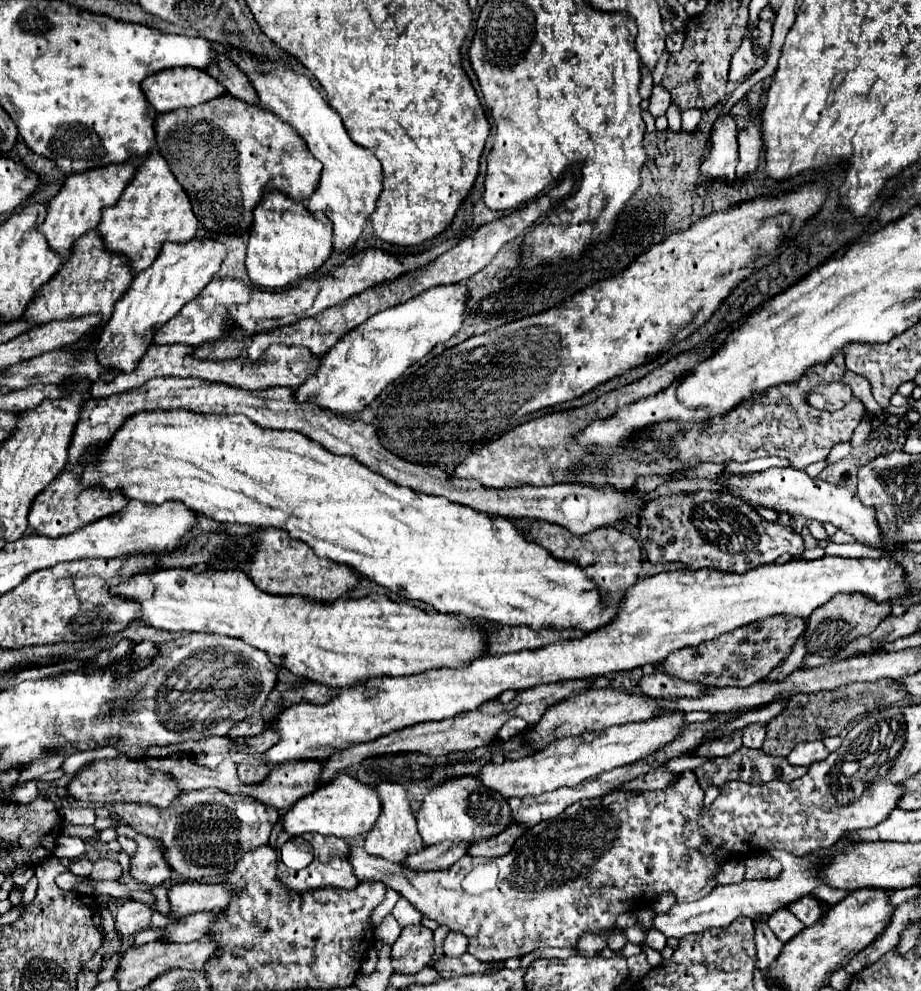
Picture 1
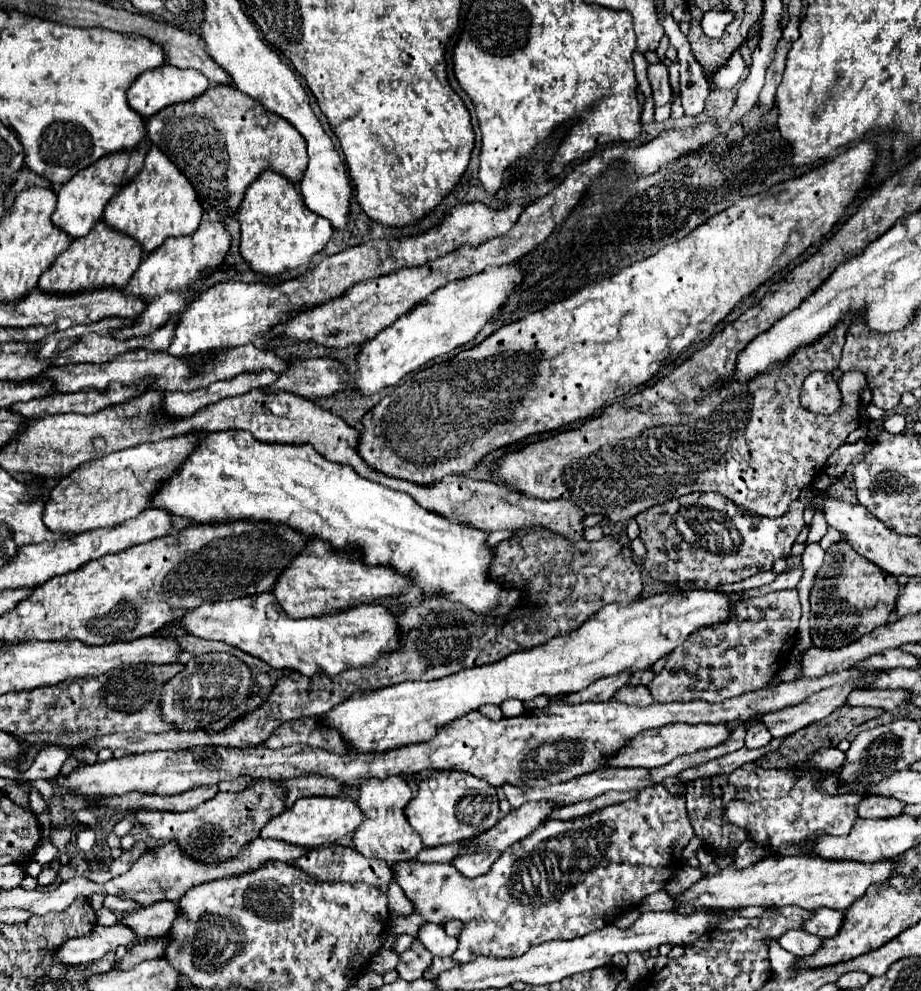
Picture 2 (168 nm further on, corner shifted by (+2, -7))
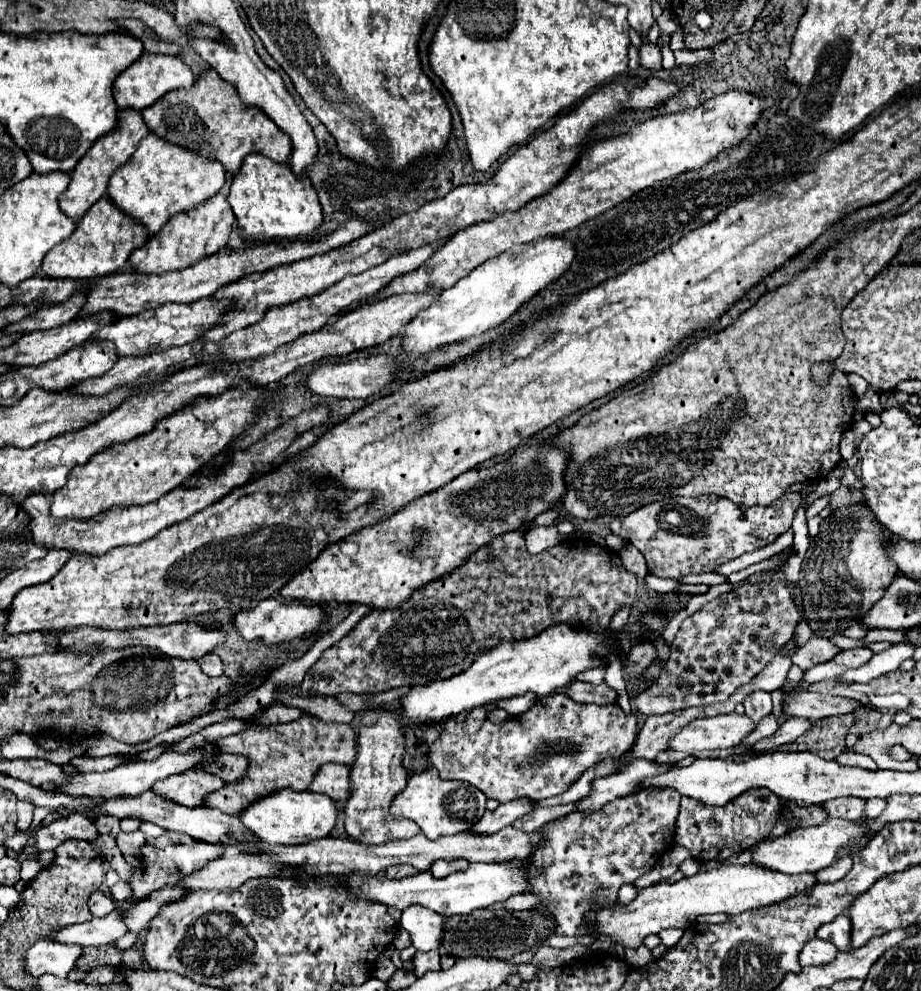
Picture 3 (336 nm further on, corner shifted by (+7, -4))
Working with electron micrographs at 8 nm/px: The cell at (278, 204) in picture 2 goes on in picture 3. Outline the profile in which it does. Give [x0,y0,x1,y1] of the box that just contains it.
[227,153,323,239]

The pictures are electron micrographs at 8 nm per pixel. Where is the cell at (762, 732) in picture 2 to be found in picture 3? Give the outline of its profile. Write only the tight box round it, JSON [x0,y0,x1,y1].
[743,691,773,725]

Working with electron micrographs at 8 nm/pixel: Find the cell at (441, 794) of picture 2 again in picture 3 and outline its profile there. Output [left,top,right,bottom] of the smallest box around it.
[391,769,485,839]

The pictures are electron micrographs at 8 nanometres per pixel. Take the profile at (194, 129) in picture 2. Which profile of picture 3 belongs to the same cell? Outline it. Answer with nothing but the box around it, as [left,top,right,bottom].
[141,69,289,175]

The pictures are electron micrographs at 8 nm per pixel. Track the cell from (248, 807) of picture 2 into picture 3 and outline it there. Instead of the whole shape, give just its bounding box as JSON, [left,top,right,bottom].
[203,715,357,817]

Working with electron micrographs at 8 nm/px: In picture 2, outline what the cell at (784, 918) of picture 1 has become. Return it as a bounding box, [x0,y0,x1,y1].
[778,930,822,958]

